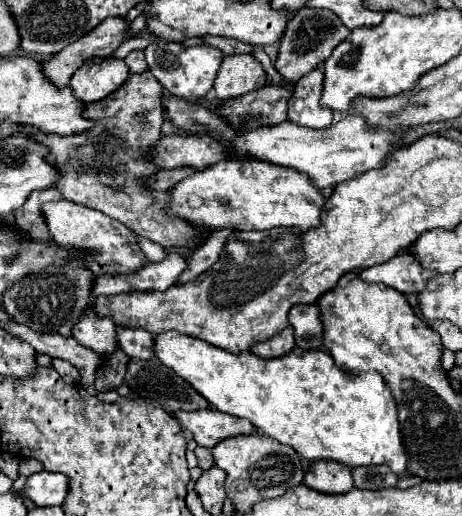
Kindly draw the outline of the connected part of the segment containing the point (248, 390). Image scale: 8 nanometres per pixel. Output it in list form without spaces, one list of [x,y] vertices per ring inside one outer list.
[[[176,331],[154,339],[156,357],[184,377],[214,409],[248,419],[258,433],[290,445],[304,459],[332,459],[348,467],[388,465],[396,475],[406,473],[408,453],[398,429],[396,399],[380,373],[350,375],[320,349],[260,359],[252,351],[234,355]]]

